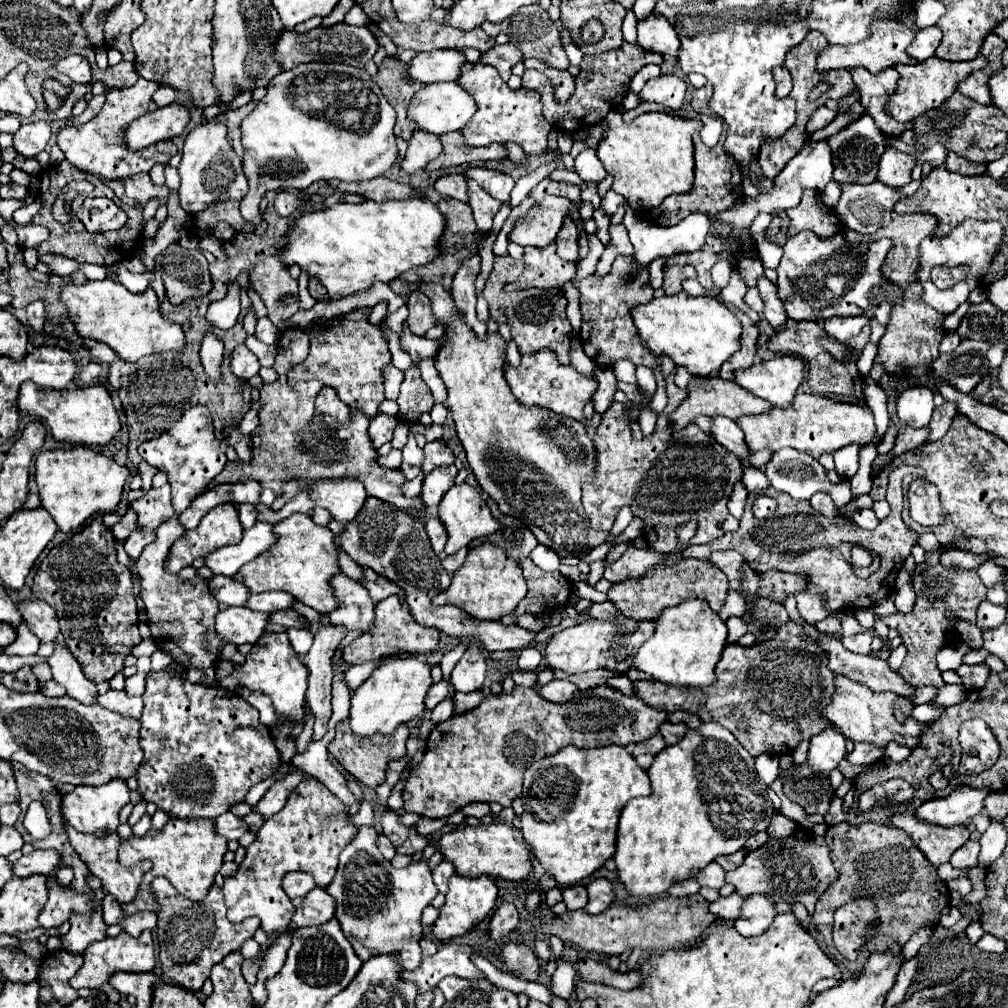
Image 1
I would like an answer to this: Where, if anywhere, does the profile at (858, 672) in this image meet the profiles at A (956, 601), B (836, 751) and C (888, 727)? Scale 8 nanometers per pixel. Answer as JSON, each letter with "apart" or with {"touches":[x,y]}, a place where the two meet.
{"A":{"touches":[904,681]},"B":"apart","C":{"touches":[871,689]}}

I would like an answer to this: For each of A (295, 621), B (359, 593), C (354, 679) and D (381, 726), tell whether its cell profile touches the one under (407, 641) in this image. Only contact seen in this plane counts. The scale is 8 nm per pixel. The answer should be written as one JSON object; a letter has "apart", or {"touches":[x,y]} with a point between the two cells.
{"A":"apart","B":{"touches":[373,618]},"C":{"touches":[368,661]},"D":{"touches":[404,655]}}

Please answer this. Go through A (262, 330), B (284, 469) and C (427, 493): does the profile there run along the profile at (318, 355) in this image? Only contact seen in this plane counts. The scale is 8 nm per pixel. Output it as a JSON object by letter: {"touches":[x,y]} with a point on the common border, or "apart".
{"A":"apart","B":{"touches":[301,363]},"C":"apart"}

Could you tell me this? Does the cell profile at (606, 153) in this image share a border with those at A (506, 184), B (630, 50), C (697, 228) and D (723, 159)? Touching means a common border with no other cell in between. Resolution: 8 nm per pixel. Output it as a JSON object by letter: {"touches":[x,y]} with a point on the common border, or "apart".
{"A":"apart","B":{"touches":[609,111]},"C":{"touches":[625,201]},"D":{"touches":[693,174]}}

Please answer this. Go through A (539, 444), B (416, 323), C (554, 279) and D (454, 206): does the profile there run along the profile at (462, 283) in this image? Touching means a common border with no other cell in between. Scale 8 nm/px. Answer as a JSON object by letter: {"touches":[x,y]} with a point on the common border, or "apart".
{"A":{"touches":[464,317]},"B":"apart","C":"apart","D":{"touches":[459,266]}}

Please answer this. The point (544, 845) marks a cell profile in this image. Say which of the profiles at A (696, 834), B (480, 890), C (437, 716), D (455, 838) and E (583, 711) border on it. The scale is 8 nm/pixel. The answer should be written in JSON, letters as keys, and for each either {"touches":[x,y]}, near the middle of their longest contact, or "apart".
{"A":{"touches":[625,805]},"B":"apart","C":"apart","D":{"touches":[528,847]},"E":{"touches":[558,751]}}

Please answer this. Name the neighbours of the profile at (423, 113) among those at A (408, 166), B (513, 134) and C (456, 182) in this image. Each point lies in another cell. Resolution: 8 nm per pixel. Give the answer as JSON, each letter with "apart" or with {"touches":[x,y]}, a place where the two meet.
{"A":{"touches":[428,132]},"B":{"touches":[472,100]},"C":"apart"}

